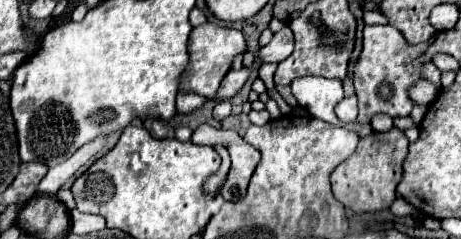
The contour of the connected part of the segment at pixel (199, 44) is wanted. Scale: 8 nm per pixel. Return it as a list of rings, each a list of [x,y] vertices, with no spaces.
[[[203,23],[199,27],[195,27],[191,31],[189,37],[189,51],[191,51],[191,61],[187,71],[181,77],[179,87],[183,87],[185,91],[195,91],[207,99],[213,99],[223,77],[227,75],[227,71],[231,69],[231,61],[235,55],[243,53],[247,49],[245,45],[245,37],[241,31],[237,29],[227,29],[227,27],[219,27],[215,23]]]

